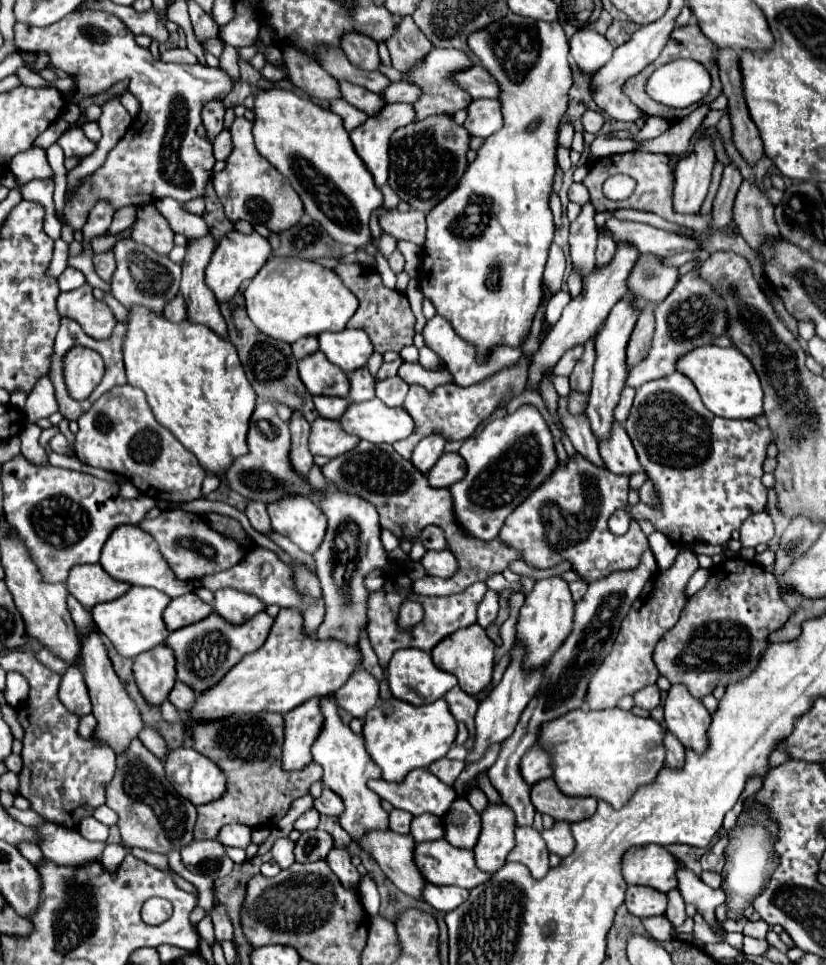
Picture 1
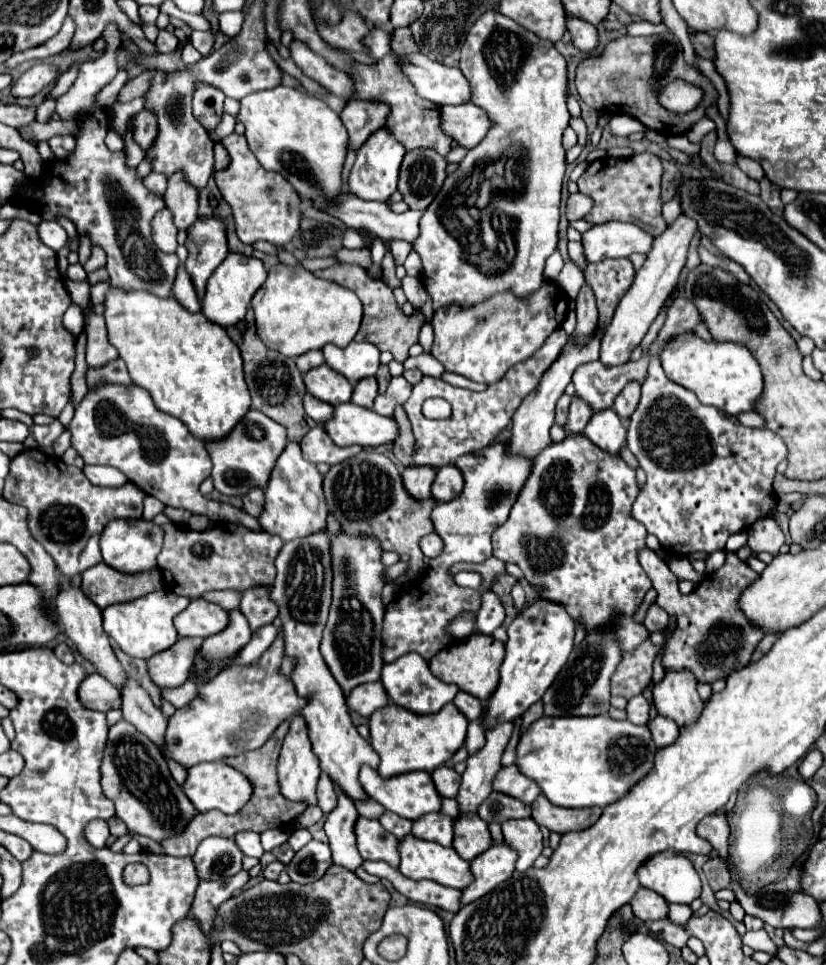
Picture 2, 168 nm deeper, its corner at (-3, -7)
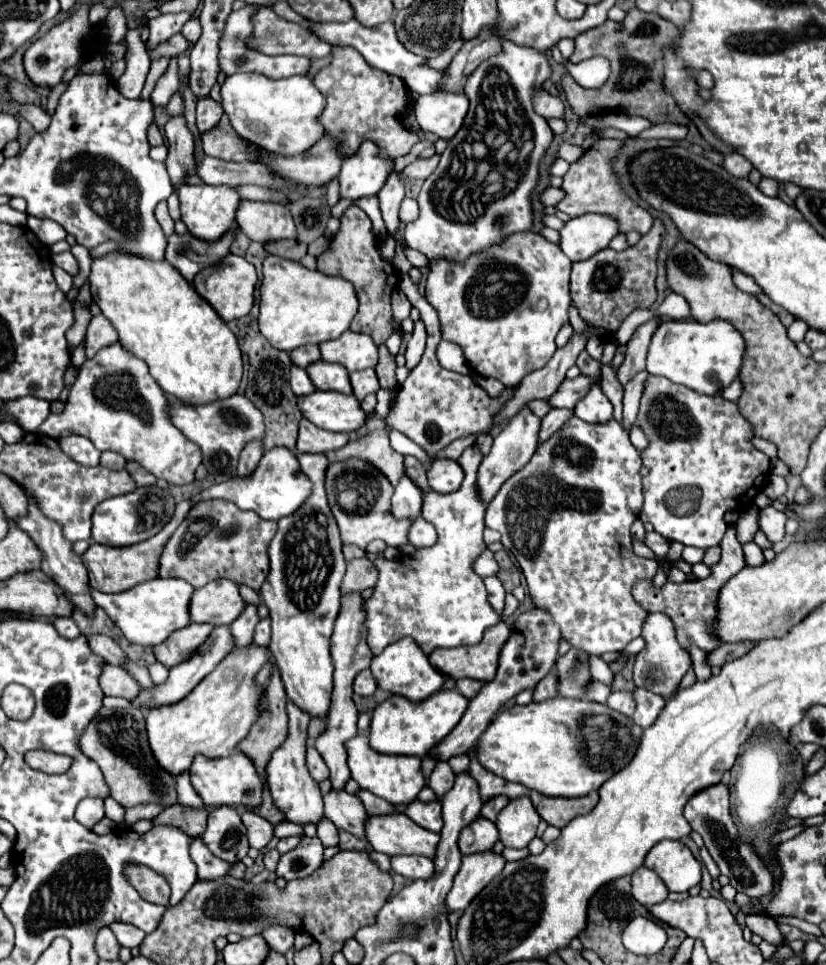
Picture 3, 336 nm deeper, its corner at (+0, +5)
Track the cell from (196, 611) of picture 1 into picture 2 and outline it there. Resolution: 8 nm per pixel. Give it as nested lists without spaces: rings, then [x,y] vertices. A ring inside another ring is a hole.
[[[193,600],[179,616],[175,616],[175,628],[181,638],[207,638],[221,632],[227,626],[227,612],[207,600]]]

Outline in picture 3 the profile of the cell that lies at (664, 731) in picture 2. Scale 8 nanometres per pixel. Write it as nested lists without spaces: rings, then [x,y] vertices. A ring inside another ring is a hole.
[[[636,688],[632,694],[634,694],[634,700],[636,700],[636,712],[634,712],[632,720],[638,726],[648,728],[658,718],[662,708],[666,706],[666,700],[662,696],[656,696],[654,692],[644,690],[644,688]]]

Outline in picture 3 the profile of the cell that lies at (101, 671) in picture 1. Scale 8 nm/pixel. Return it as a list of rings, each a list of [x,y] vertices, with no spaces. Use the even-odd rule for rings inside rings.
[[[26,492],[26,496],[28,496],[28,516],[20,516],[20,520],[14,520],[14,524],[18,528],[22,528],[24,532],[28,532],[32,536],[32,540],[38,544],[38,548],[44,552],[42,572],[46,572],[46,576],[50,576],[58,586],[64,588],[66,596],[76,604],[76,608],[82,608],[90,616],[96,604],[92,602],[92,596],[88,592],[88,572],[86,572],[86,568],[82,564],[82,556],[76,554],[74,548],[72,548],[72,542],[64,538],[60,524],[56,524],[54,520],[48,520],[40,512],[40,506],[32,498],[32,494]]]

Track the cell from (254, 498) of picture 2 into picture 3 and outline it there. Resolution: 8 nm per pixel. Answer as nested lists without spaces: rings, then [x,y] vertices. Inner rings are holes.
[[[254,440],[248,442],[240,454],[240,462],[238,462],[238,476],[248,476],[254,472],[254,468],[258,466],[262,458],[262,442]]]

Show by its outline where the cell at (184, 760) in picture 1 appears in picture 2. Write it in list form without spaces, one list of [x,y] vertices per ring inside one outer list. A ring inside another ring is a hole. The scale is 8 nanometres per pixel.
[[[221,760],[203,762],[203,764],[197,764],[195,768],[189,768],[187,770],[187,780],[183,784],[183,790],[185,790],[187,798],[191,800],[191,804],[197,808],[197,812],[209,812],[209,810],[217,808],[217,810],[221,810],[225,814],[235,814],[251,798],[249,780],[245,776],[241,776],[241,772],[237,772],[235,768],[227,766]]]

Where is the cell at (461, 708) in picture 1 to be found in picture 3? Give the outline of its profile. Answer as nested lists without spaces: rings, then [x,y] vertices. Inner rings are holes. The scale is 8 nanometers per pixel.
[[[460,678],[458,682],[458,692],[460,694],[464,694],[466,698],[474,698],[478,692],[480,692],[480,688],[484,686],[484,682],[480,682],[480,680],[474,680],[474,678]]]

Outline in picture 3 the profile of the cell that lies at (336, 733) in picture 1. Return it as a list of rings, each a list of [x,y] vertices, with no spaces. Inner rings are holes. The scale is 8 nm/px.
[[[296,452],[302,472],[312,482],[312,496],[292,514],[278,522],[278,532],[270,542],[270,574],[260,588],[262,602],[270,610],[272,642],[270,652],[282,674],[288,698],[312,718],[326,716],[332,694],[330,636],[340,610],[340,584],[346,572],[342,542],[336,520],[328,508],[324,476],[328,458],[324,454]]]

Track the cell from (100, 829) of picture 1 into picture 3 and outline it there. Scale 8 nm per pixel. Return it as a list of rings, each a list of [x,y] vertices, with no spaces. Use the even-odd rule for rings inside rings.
[[[84,798],[76,808],[76,820],[86,828],[92,828],[104,818],[104,802],[100,798]]]

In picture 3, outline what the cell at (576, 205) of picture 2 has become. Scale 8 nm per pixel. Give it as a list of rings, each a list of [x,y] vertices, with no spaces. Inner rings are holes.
[[[546,188],[540,192],[540,202],[544,206],[556,206],[564,198],[564,192],[560,188]]]

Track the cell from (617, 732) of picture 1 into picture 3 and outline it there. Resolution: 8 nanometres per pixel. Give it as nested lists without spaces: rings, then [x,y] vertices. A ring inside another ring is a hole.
[[[552,698],[544,702],[530,702],[526,706],[512,706],[502,710],[492,718],[488,728],[476,742],[474,754],[476,760],[492,774],[508,780],[524,784],[530,790],[538,790],[544,796],[564,796],[578,798],[586,796],[592,790],[598,790],[610,776],[622,770],[634,756],[638,742],[642,736],[642,728],[634,724],[628,716],[610,710],[606,704],[592,702],[588,698]]]

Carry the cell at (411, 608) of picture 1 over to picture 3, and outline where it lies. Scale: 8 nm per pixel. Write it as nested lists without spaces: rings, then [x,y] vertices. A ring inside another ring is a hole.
[[[470,446],[462,452],[462,456],[458,458],[466,478],[462,482],[462,488],[458,492],[452,494],[436,494],[436,492],[428,492],[424,496],[424,504],[422,504],[422,518],[428,520],[436,532],[438,532],[438,540],[432,548],[420,548],[414,554],[408,556],[398,556],[394,560],[386,560],[386,558],[376,558],[374,566],[378,570],[378,582],[374,586],[374,592],[368,600],[364,600],[364,612],[366,612],[366,628],[368,628],[368,636],[366,636],[366,644],[370,648],[372,654],[380,654],[388,644],[410,636],[416,640],[416,644],[422,648],[422,652],[428,656],[432,650],[436,648],[456,648],[456,646],[468,646],[468,644],[478,644],[484,636],[484,632],[502,622],[502,616],[490,608],[488,596],[486,596],[486,588],[480,576],[476,576],[474,572],[474,562],[480,556],[480,552],[486,550],[486,544],[482,540],[482,530],[484,530],[484,512],[486,512],[486,504],[480,500],[478,492],[476,492],[476,470],[482,462],[482,454],[478,450],[478,446]]]

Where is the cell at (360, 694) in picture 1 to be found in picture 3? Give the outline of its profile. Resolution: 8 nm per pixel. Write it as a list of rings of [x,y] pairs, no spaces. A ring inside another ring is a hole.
[[[362,670],[362,672],[356,676],[356,680],[354,680],[354,692],[356,692],[358,696],[372,696],[372,694],[376,692],[376,688],[378,688],[378,686],[376,686],[370,670]]]

